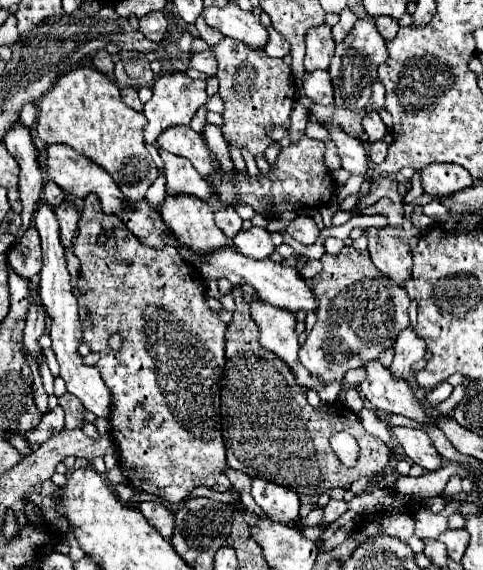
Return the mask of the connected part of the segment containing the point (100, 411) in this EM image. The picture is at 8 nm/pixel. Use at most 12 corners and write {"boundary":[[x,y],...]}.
{"boundary":[[33,214],[43,246],[39,296],[53,318],[59,376],[89,412],[109,418],[111,392],[83,364],[81,320],[57,216]]}

